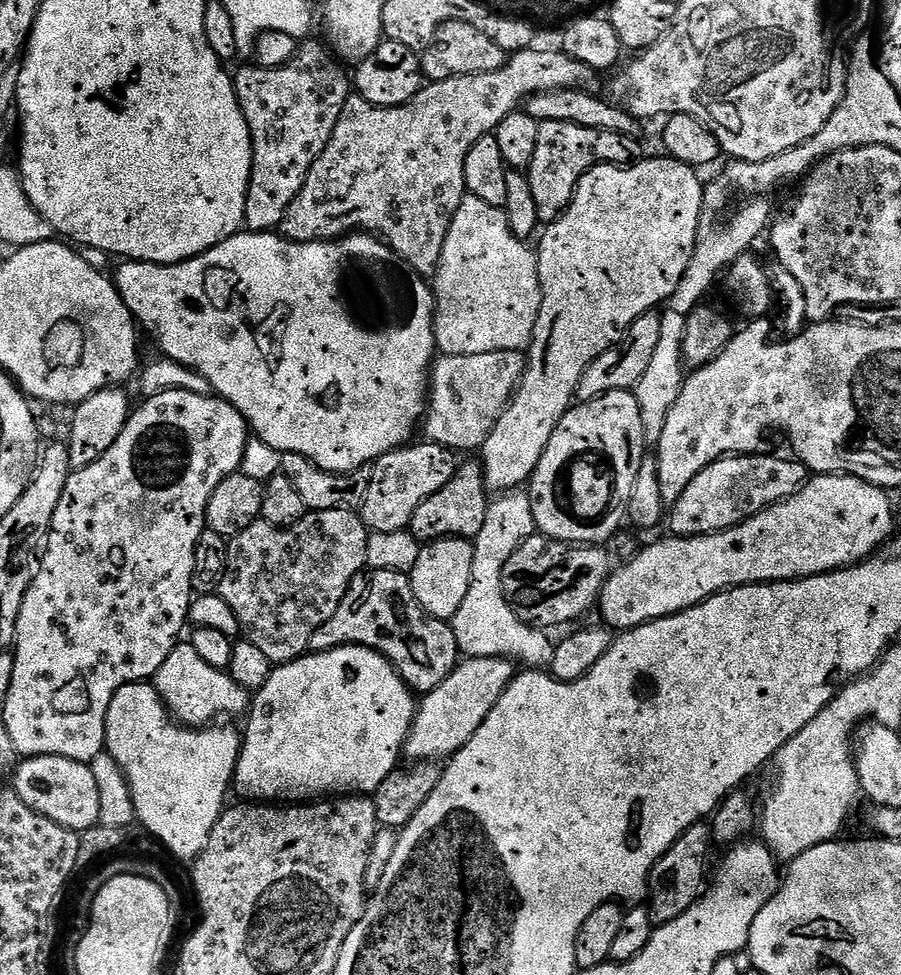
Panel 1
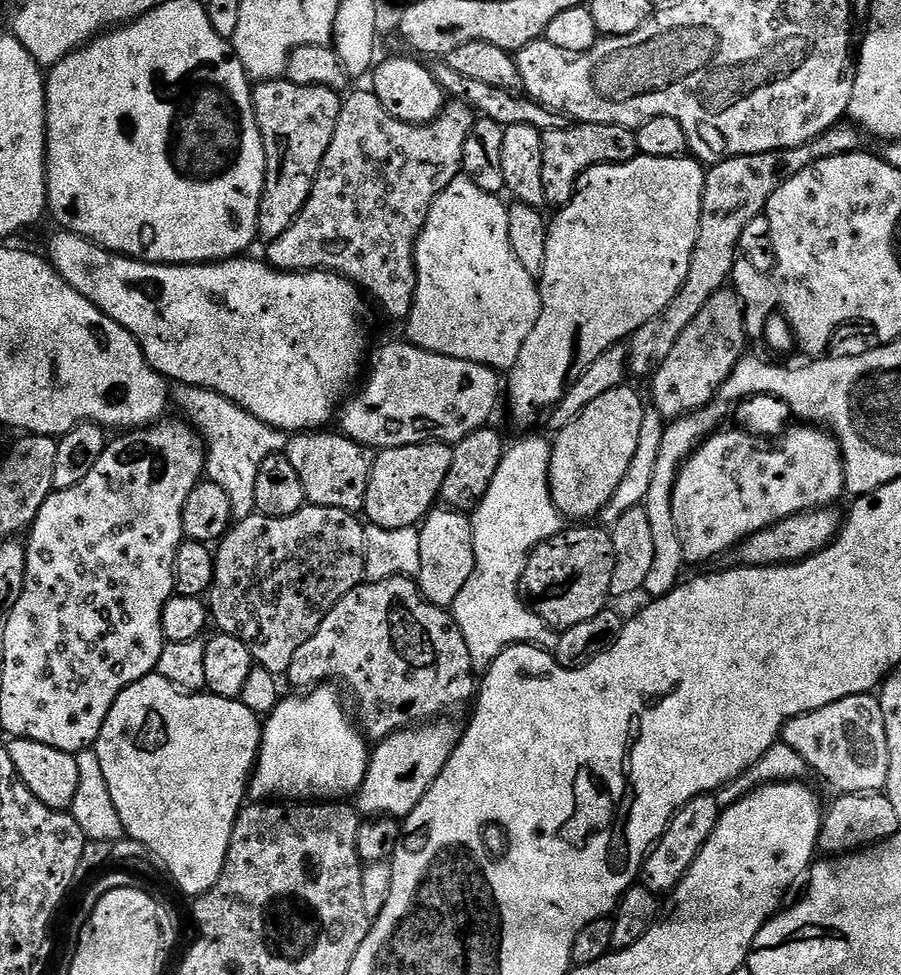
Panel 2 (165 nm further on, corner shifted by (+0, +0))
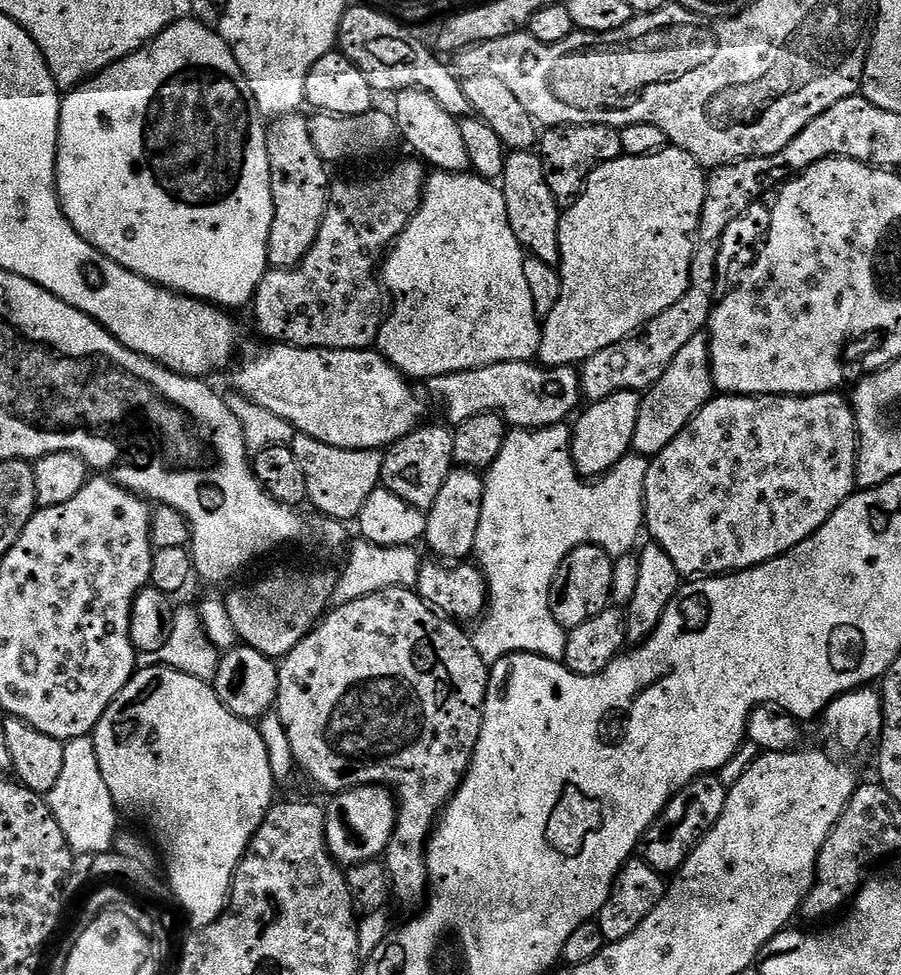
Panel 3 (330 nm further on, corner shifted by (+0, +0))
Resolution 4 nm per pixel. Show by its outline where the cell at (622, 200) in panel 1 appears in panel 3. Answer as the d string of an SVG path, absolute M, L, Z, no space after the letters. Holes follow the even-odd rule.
M667 147L649 156L619 156L590 174L584 192L560 217L562 294L558 306L543 317L539 363L546 368L583 365L598 350L627 340L662 310L686 294L692 277L692 249L706 194L706 172L681 148Z

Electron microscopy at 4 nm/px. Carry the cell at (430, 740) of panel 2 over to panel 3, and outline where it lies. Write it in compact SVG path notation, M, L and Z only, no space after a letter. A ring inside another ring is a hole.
M378 784L365 788L351 788L348 792L338 792L326 804L326 842L336 863L341 866L361 864L367 860L383 857L388 851L388 843L396 829L398 800L389 789Z

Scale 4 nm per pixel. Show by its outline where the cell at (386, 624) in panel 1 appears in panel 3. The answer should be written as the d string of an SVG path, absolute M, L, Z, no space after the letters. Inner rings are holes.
M410 588L384 589L381 592L360 597L344 606L332 608L324 619L313 628L290 654L286 654L278 664L278 694L274 710L278 718L282 718L282 726L286 726L286 735L290 738L290 750L294 750L299 771L305 772L322 791L327 794L348 792L351 788L365 788L371 784L378 784L382 788L391 790L398 797L396 810L396 829L388 843L386 853L386 867L388 877L392 880L392 891L395 899L404 904L419 905L429 891L428 882L428 854L429 839L453 796L464 781L464 774L472 765L472 755L478 746L478 734L482 730L484 717L484 703L488 693L489 665L478 654L472 645L472 636L464 633L457 621L439 613L432 608Z

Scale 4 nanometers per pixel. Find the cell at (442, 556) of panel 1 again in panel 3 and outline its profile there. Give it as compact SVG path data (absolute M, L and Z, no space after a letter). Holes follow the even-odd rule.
M457 467L442 482L442 490L438 490L438 498L434 498L431 508L427 509L426 530L424 540L433 552L433 557L444 562L464 562L475 553L478 538L478 522L482 518L482 498L484 497L484 476L479 471L470 468Z

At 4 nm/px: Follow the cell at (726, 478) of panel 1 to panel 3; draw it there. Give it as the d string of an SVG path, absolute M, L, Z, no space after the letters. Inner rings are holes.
M833 390L814 394L813 396L730 396L727 394L713 395L696 417L687 424L656 456L651 457L646 482L644 483L644 522L646 532L655 543L660 544L668 554L674 566L684 578L703 578L705 576L723 576L729 572L741 572L759 564L770 562L782 554L786 554L794 546L806 542L828 521L830 514L846 502L853 492L857 491L856 453L858 437L856 434L856 415L852 413L852 405L847 395L839 396Z

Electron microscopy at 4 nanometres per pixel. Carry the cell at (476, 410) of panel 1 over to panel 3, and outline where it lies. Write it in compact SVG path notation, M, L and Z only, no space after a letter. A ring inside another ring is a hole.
M273 343L265 352L238 364L231 369L233 393L285 419L299 435L318 438L326 446L384 450L421 423L420 400L412 393L409 377L376 350L296 348Z

